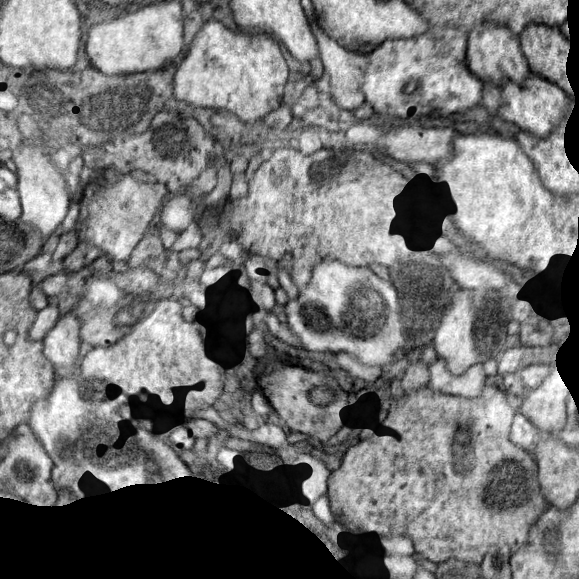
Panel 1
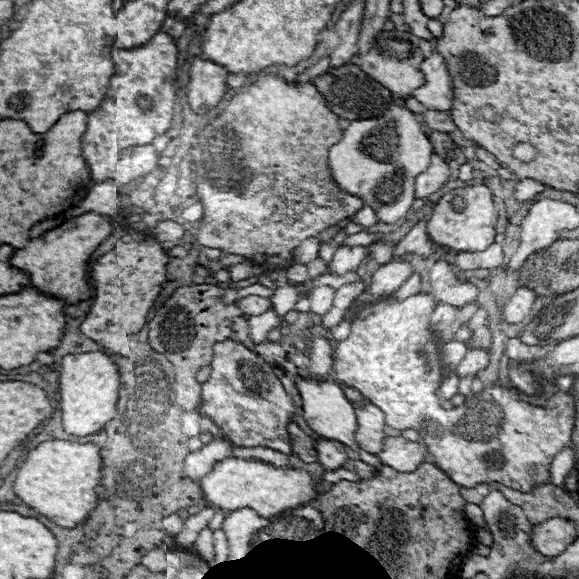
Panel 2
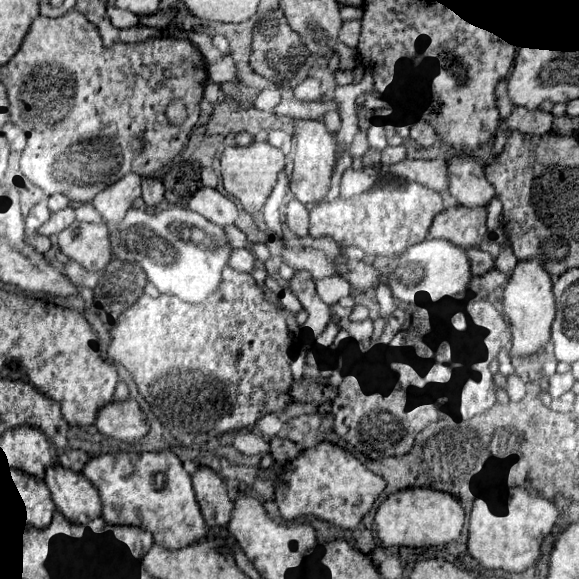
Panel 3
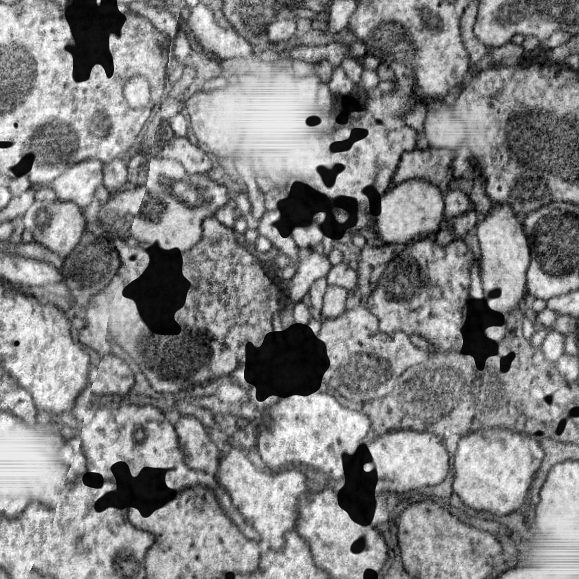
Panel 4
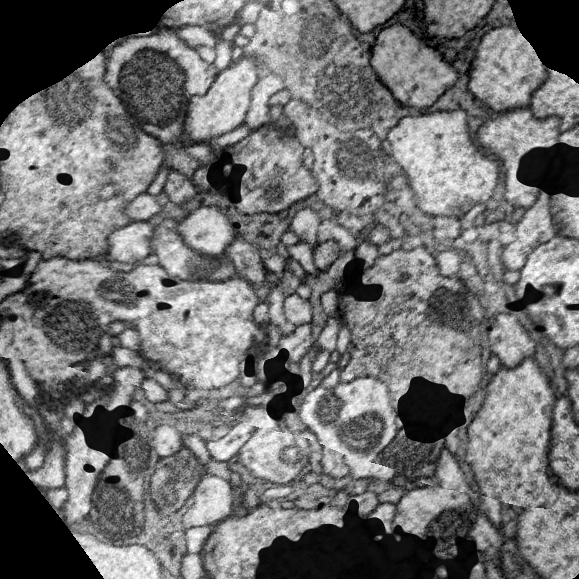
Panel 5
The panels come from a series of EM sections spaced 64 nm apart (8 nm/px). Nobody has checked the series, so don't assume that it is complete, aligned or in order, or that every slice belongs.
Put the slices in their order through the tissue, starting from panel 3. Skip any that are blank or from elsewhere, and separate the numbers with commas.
3, 4, 2, 5, 1

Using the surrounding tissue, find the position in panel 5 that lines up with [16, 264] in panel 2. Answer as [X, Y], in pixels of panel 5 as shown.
[549, 125]

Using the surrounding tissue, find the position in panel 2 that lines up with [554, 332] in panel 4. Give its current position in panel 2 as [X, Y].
[190, 535]

